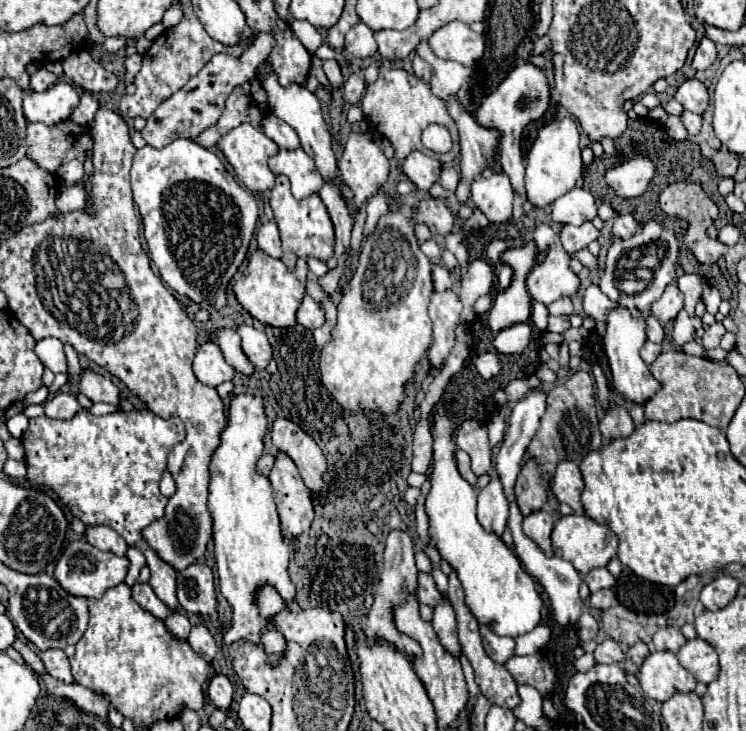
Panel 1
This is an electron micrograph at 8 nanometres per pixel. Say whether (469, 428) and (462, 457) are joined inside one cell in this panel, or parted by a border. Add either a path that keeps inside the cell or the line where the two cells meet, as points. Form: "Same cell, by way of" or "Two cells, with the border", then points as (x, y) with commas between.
Two cells, with the border (459, 450), (464, 450), (466, 451), (466, 453), (468, 453), (468, 455), (470, 455), (472, 471), (478, 477)

